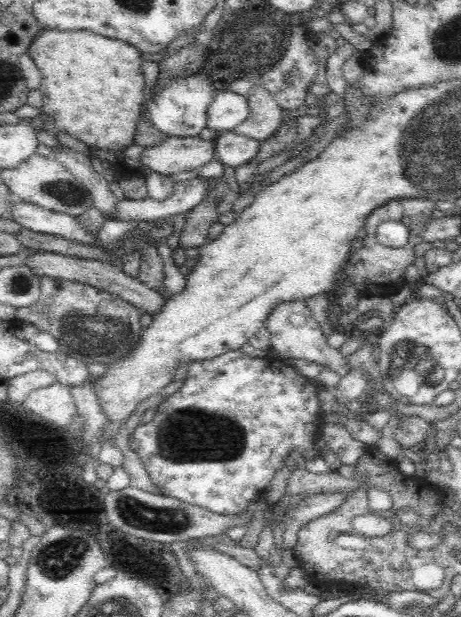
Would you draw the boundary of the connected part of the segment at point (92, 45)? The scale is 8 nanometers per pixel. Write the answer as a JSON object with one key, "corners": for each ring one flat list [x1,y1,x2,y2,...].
{"corners":[[44,28,32,41,27,52,36,63,42,75,40,93,43,107,42,126,50,133,66,131,73,138,83,141,86,146,98,149,112,149,117,156,123,157,126,147,134,144,136,122,144,101,145,76,142,71,142,53,126,41,100,36,84,30,58,30]]}

